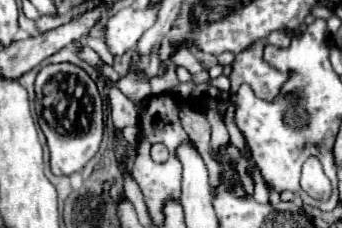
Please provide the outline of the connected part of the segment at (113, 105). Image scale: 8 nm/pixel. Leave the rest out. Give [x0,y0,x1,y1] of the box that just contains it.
[108,87,138,139]

